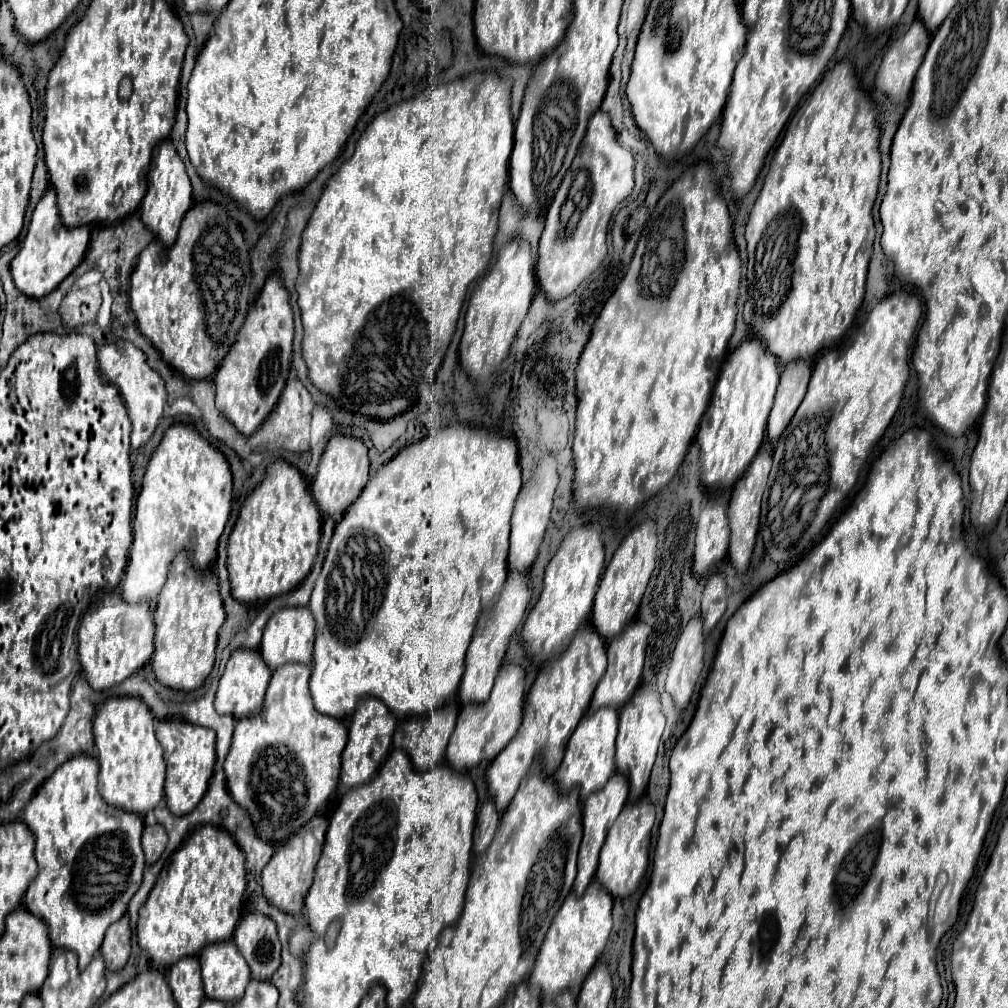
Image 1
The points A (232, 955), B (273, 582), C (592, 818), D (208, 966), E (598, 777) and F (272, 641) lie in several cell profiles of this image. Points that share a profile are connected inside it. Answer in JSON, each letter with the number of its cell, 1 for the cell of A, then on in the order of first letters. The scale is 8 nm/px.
{"A":1,"B":2,"C":3,"D":1,"E":4,"F":5}

